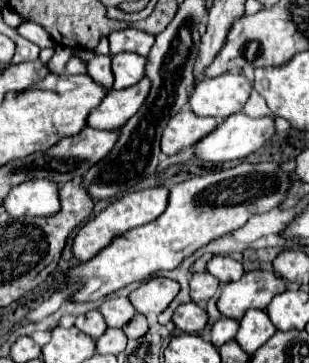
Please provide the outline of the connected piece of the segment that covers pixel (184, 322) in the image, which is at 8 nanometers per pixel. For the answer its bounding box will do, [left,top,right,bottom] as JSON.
[173,302,207,334]

